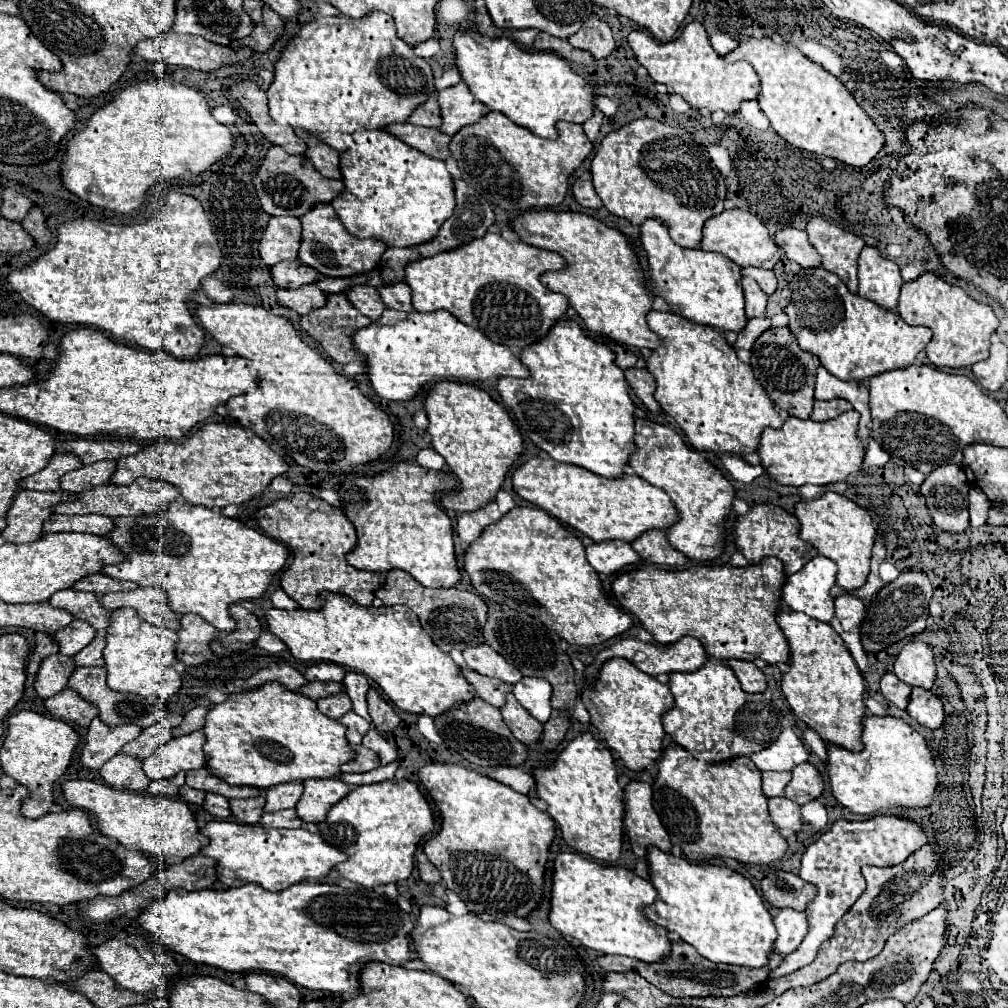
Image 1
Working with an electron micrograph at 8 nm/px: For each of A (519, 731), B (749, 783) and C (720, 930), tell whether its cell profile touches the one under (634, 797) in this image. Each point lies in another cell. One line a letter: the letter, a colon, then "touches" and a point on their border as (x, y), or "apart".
A: apart
B: touches (659, 817)
C: touches (658, 849)

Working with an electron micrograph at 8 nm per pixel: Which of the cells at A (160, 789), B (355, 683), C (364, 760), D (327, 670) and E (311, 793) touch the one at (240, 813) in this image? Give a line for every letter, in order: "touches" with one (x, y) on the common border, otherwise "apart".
A: apart
B: apart
C: apart
D: apart
E: apart

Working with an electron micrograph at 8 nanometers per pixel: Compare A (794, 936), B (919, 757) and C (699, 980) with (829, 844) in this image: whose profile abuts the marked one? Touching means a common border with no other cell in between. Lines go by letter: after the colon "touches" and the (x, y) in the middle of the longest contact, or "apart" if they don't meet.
A: touches (804, 936)
B: touches (885, 814)
C: touches (774, 968)

